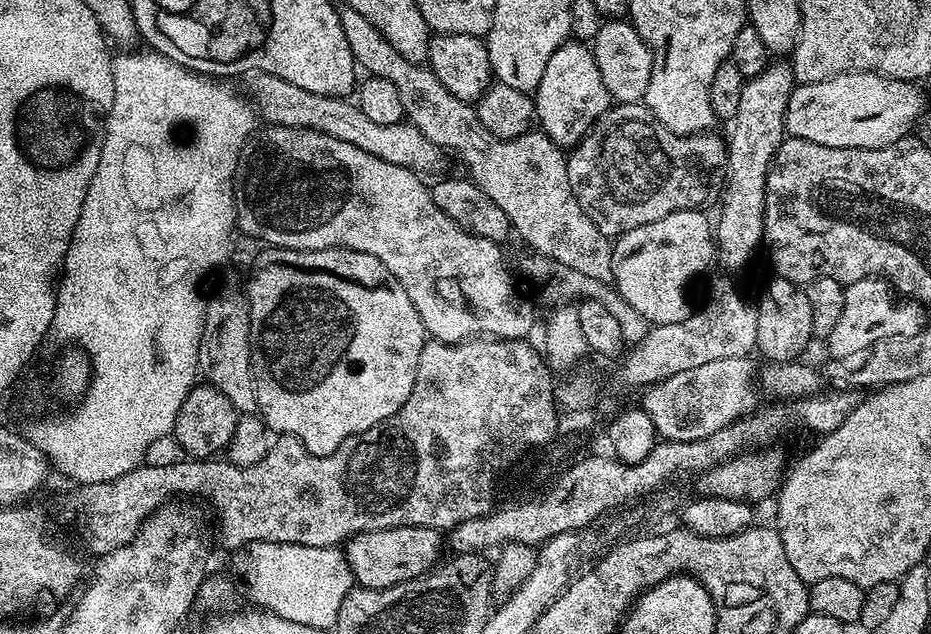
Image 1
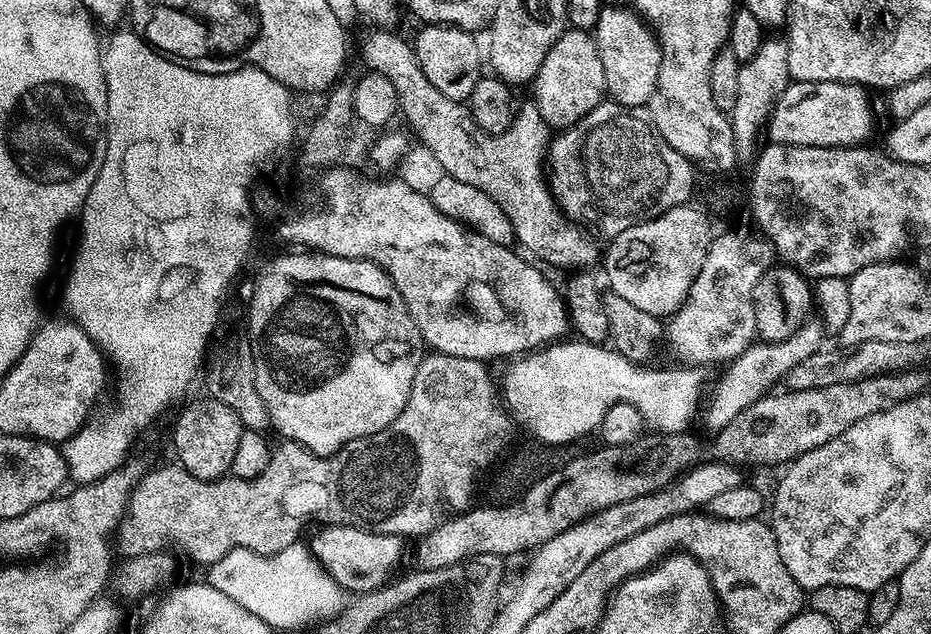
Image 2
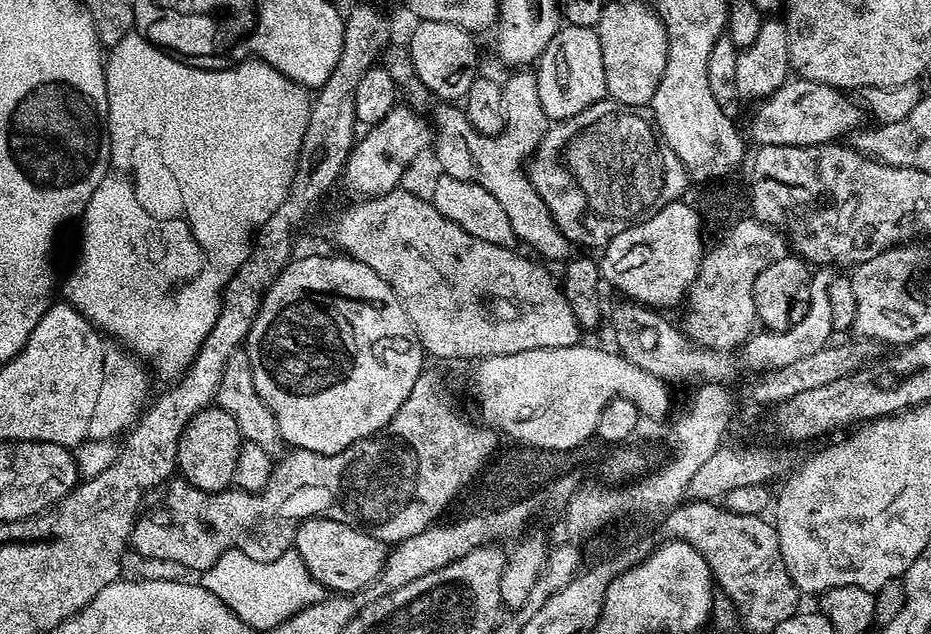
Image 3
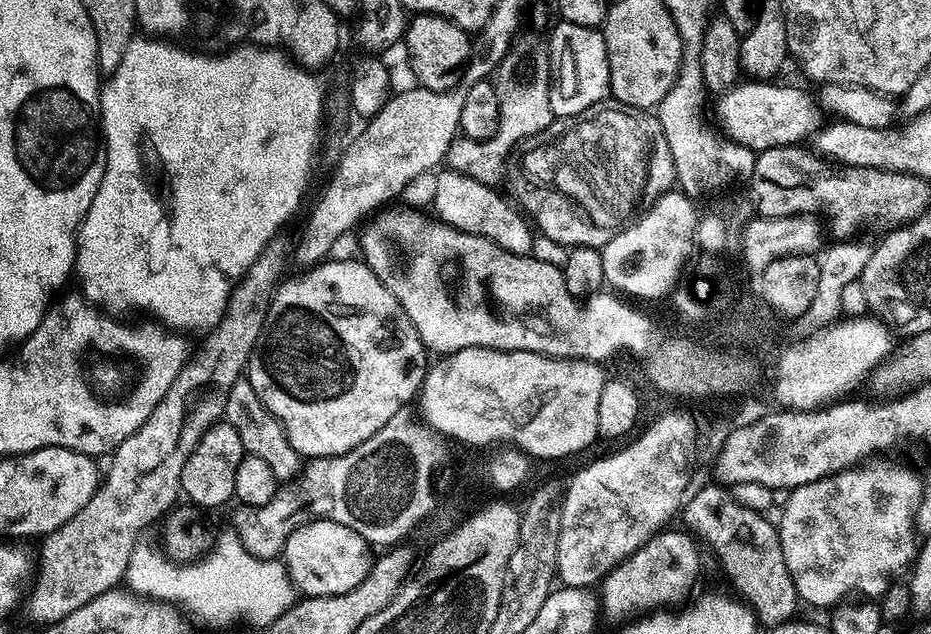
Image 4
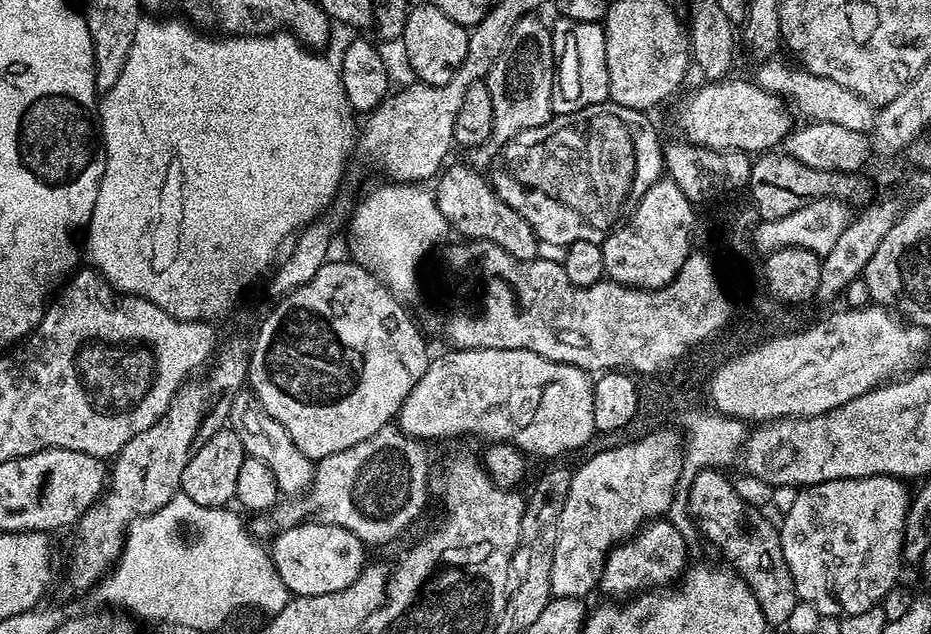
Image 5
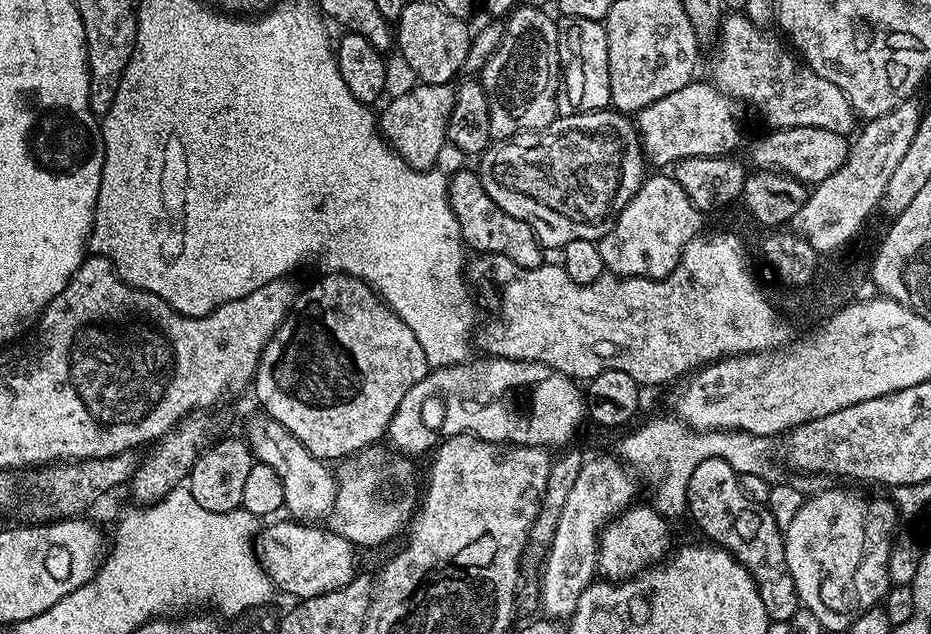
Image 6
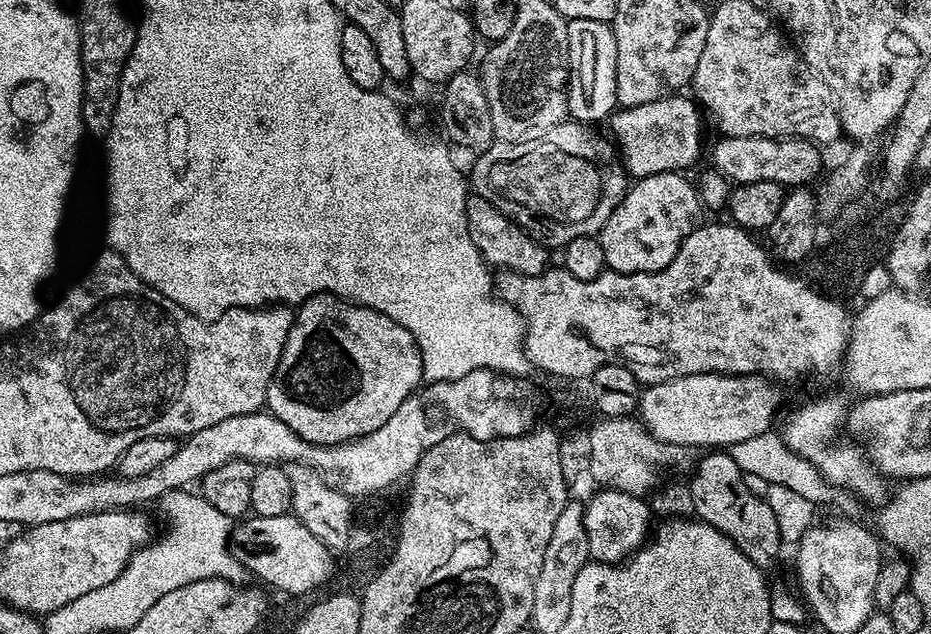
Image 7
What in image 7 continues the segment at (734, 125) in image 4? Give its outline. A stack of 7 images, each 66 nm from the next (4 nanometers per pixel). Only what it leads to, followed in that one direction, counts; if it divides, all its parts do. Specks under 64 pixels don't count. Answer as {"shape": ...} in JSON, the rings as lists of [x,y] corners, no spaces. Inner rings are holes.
{"shape":[[[669,94],[661,100],[620,108],[612,113],[612,136],[616,139],[619,159],[629,177],[688,170],[684,168],[690,167],[699,158],[700,143],[704,140],[704,128],[700,125],[702,112],[695,99],[680,95],[684,94]]]}

